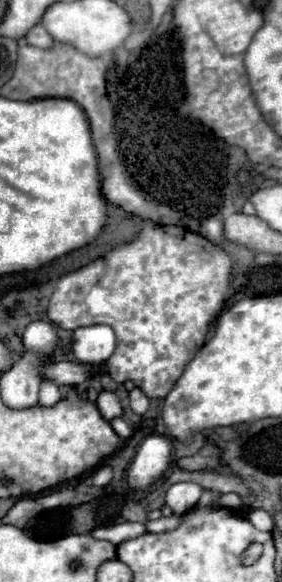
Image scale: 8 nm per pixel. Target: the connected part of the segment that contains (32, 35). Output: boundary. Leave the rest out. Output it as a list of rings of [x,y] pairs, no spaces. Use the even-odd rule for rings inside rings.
[[[35,24],[35,28],[31,28],[31,32],[27,32],[23,36],[23,42],[31,44],[31,46],[39,46],[39,48],[51,48],[53,46],[53,38],[47,34],[47,30],[41,24]]]

